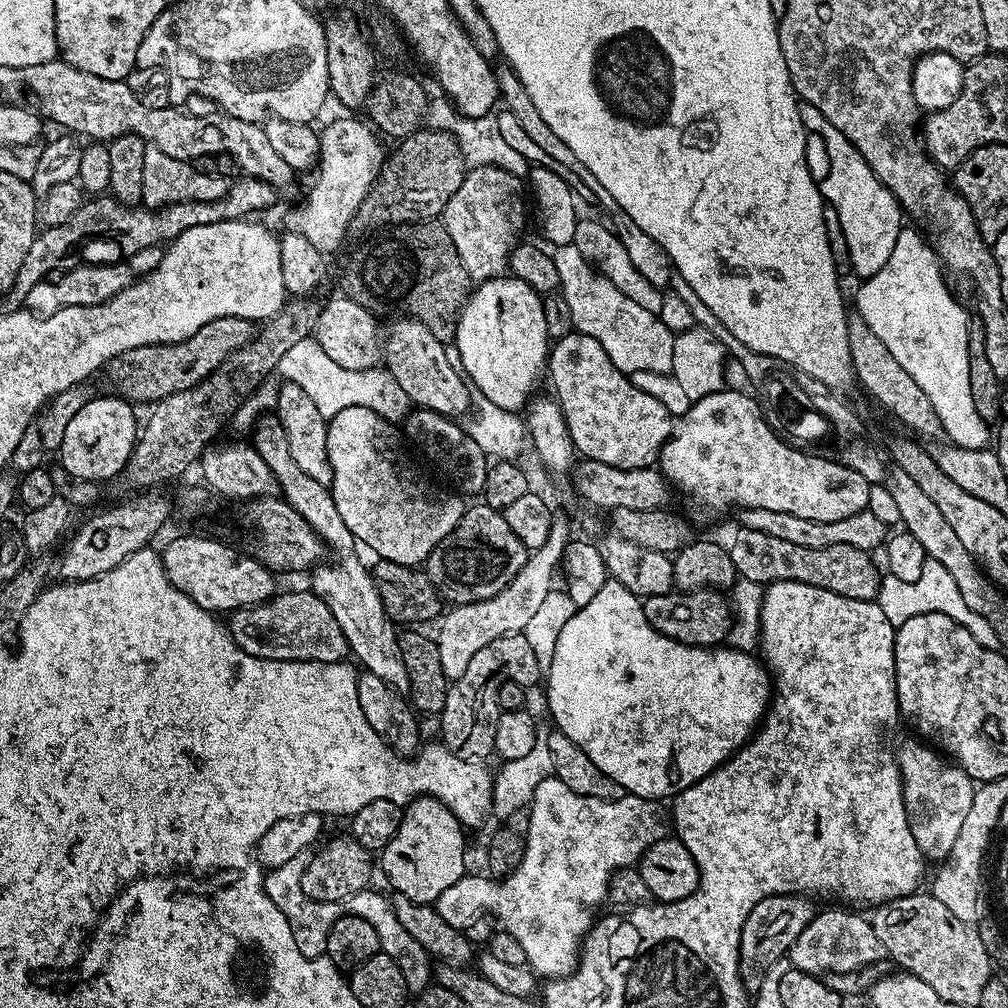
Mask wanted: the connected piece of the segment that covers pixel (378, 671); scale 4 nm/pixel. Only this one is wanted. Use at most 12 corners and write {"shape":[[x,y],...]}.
{"shape":[[279,419],[254,443],[340,564],[311,573],[363,671],[407,693],[397,625],[331,491],[290,458]]}

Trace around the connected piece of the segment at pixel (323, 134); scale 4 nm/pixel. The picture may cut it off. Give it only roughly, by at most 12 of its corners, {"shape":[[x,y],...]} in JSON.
{"shape":[[363,119],[319,129],[320,173],[287,227],[331,254],[386,159]]}

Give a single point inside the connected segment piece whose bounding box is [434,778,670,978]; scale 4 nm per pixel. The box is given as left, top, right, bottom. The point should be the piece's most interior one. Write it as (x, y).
(575, 844)

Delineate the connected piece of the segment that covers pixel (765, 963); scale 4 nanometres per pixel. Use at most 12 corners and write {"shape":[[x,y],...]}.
{"shape":[[803,894],[767,896],[746,914],[740,977],[759,992],[813,918]]}

